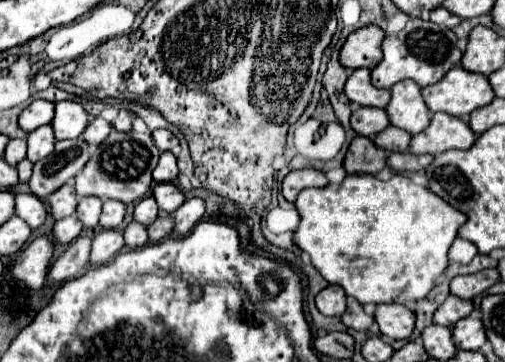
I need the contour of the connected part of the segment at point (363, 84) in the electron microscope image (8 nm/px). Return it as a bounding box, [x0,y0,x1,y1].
[345,69,391,109]

